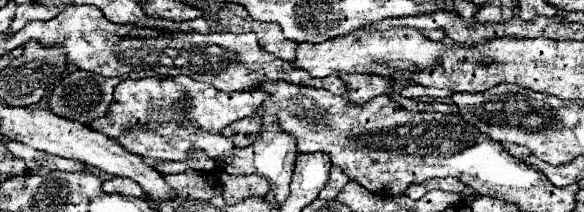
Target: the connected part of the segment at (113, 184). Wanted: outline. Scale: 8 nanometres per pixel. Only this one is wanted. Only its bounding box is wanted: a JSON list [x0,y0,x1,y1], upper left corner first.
[103,178,143,196]

